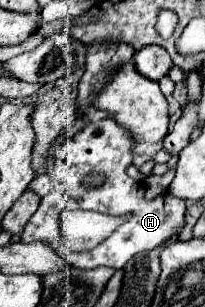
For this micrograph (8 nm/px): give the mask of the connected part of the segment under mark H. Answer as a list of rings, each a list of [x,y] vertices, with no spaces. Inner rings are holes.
[[[103,119],[97,123],[89,123],[85,129],[81,129],[77,135],[67,139],[55,152],[55,187],[41,199],[39,209],[33,213],[29,223],[25,225],[21,233],[21,241],[45,241],[49,247],[53,247],[59,255],[65,257],[69,267],[79,269],[95,269],[101,265],[123,269],[127,261],[143,251],[151,251],[159,247],[163,241],[171,239],[173,235],[181,233],[185,225],[185,209],[187,203],[183,199],[177,199],[169,195],[169,205],[165,205],[165,197],[155,197],[153,201],[145,199],[145,185],[131,179],[125,169],[133,161],[131,151],[131,137],[129,131],[123,129],[113,119]],[[87,175],[103,175],[105,183],[97,189],[85,189],[81,185],[81,179]],[[63,209],[92,210],[115,217],[129,215],[129,229],[115,229],[111,237],[107,237],[101,245],[97,245],[93,251],[87,253],[71,253],[63,241],[59,231],[59,215]]]

